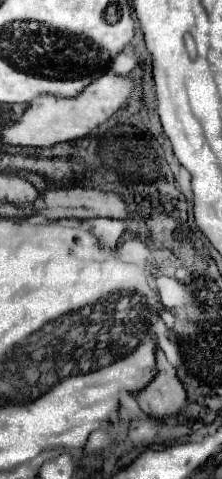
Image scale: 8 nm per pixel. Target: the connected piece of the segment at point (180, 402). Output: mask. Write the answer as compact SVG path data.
M155 349L155 357L157 357L157 375L151 379L147 387L143 387L135 395L135 399L147 415L155 417L175 415L185 405L187 393L181 381L177 379L175 367L167 361L165 353L161 349Z

